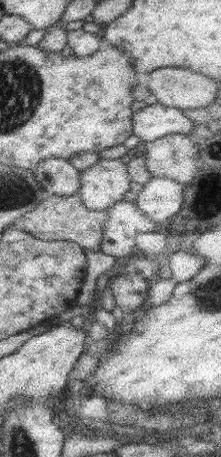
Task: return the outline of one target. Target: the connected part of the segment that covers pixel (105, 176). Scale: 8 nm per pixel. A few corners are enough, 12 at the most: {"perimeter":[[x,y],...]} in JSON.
{"perimeter":[[103,159],[79,172],[86,210],[107,211],[130,190],[126,165]]}

